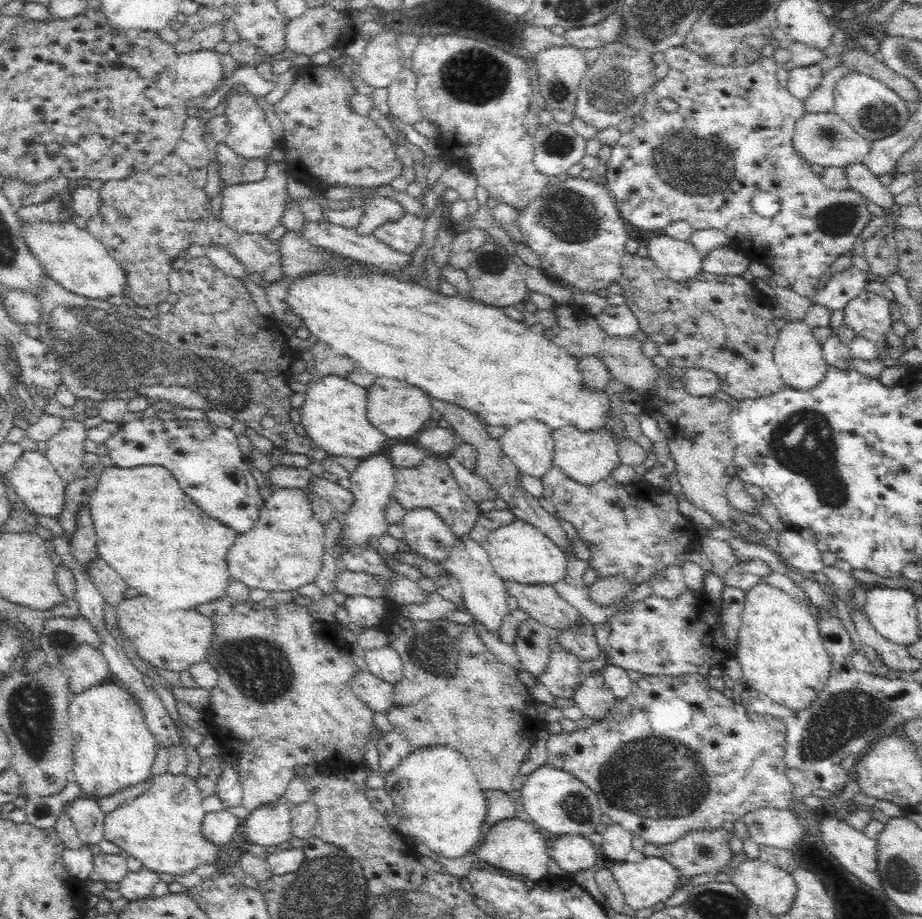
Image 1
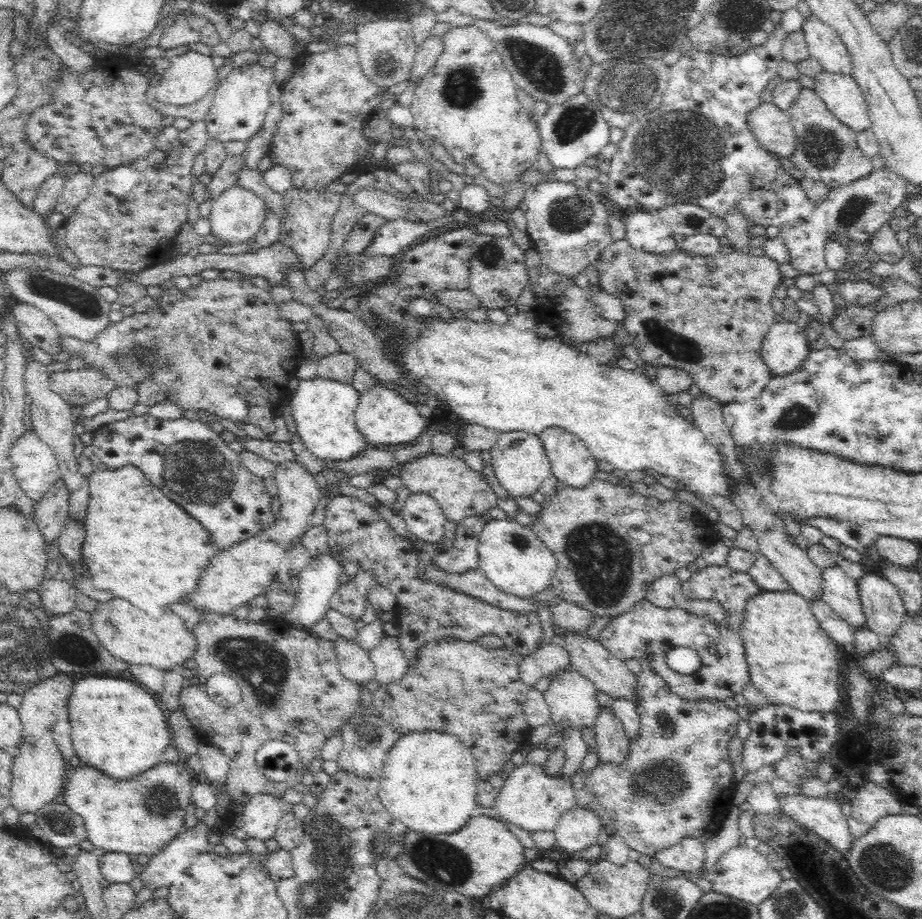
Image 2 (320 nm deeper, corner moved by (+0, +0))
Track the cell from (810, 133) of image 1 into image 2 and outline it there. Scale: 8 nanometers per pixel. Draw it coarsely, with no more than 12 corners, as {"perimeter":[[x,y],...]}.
{"perimeter":[[761,103],[746,118],[769,153],[790,158],[796,133],[784,111]]}

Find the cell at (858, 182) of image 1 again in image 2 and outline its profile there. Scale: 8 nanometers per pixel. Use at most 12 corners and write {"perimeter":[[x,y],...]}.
{"perimeter":[[814,89],[785,114],[788,160],[830,192],[873,171]]}

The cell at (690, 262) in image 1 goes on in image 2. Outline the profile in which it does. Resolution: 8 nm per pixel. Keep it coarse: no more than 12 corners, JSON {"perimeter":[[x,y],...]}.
{"perimeter":[[632,210],[623,223],[633,250],[662,255],[677,248],[657,213]]}

